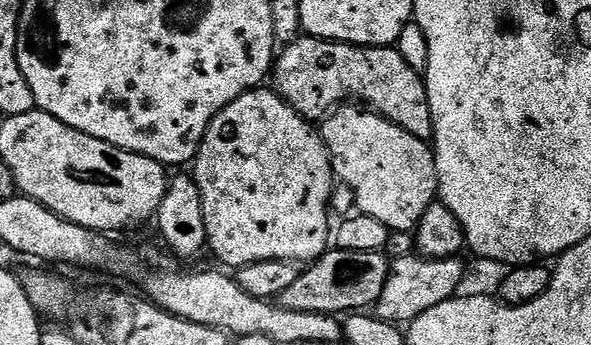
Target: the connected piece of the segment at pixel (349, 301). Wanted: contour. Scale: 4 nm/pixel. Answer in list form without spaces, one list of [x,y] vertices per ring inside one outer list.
[[[328,249],[310,265],[304,266],[297,281],[293,281],[293,285],[289,285],[289,289],[279,295],[277,303],[278,306],[293,309],[297,313],[321,313],[336,317],[363,313],[374,308],[375,302],[381,297],[388,270],[389,259],[383,251],[353,253]]]

